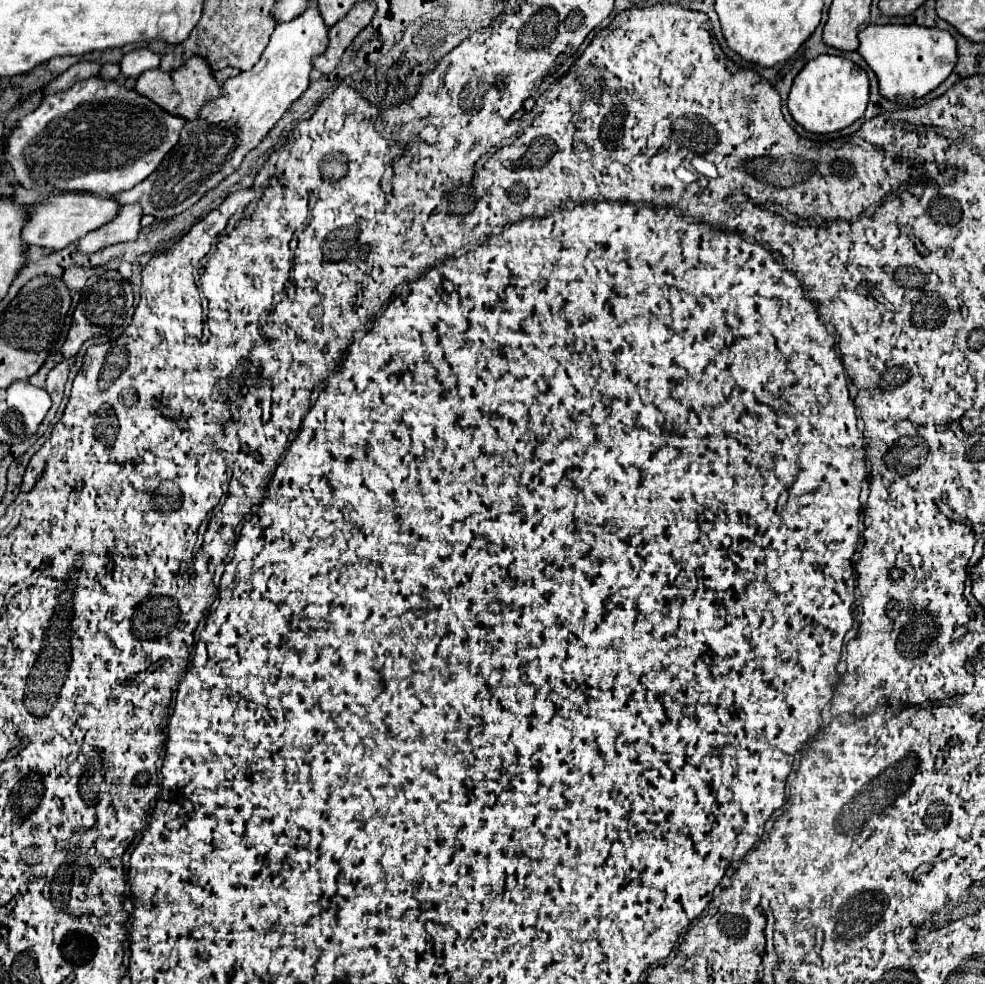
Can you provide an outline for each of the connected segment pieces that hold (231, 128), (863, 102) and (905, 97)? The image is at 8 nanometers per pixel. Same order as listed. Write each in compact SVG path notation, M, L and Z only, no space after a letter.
M310 1L306 11L288 23L280 23L270 35L268 47L260 61L238 77L228 79L224 95L208 101L198 119L188 121L180 133L178 145L170 151L166 161L132 191L116 195L116 201L138 203L142 211L154 217L174 217L190 209L206 191L216 187L222 179L240 169L246 153L256 149L276 121L288 107L308 89L312 59L322 55L328 47L330 27L324 23L318 3Z
M820 55L804 65L796 75L788 97L788 111L798 125L810 133L840 131L858 121L868 105L868 75L850 59Z
M868 25L858 33L858 53L878 77L880 95L896 103L912 103L936 89L956 65L956 39L942 29L922 25Z

